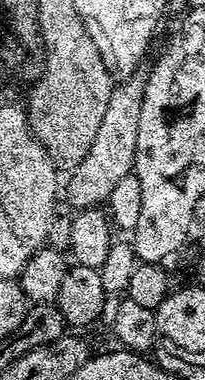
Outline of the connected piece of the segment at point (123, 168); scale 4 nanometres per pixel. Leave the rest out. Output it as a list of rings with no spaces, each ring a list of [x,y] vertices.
[[[139,67],[126,81],[115,84],[108,99],[108,107],[104,111],[104,120],[96,131],[96,140],[92,143],[92,151],[84,155],[80,167],[69,174],[70,182],[65,182],[64,193],[70,196],[75,210],[93,209],[109,202],[112,187],[124,179],[134,168],[136,155],[136,135],[140,135],[140,107],[144,107],[144,87],[146,86],[145,68]]]

